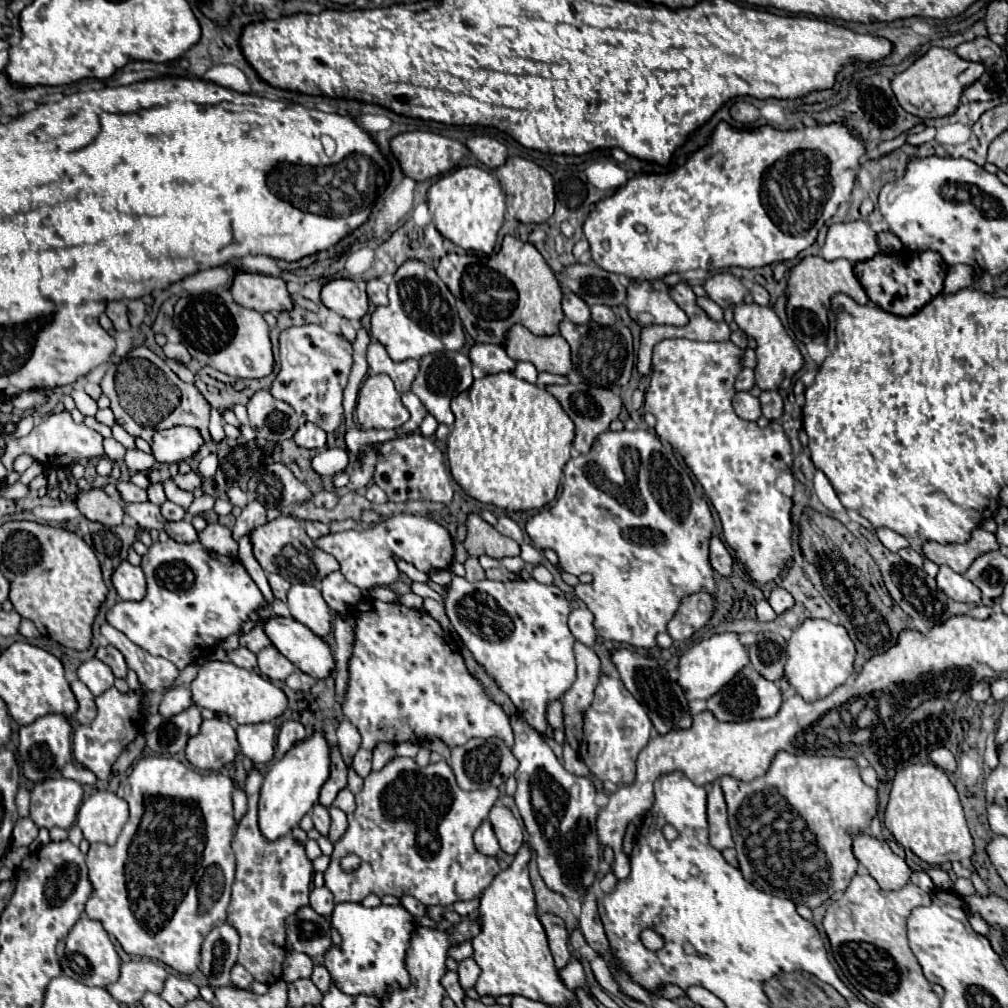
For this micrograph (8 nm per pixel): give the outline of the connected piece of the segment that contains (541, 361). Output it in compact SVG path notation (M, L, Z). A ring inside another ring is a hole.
M514 325L504 339L504 349L514 361L530 361L538 371L568 375L572 369L570 345L562 335L538 337L522 325Z

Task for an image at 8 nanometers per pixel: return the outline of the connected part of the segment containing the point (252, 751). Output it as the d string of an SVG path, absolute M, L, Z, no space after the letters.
M256 723L256 725L240 725L236 729L238 743L242 753L252 759L252 763L268 763L274 753L276 727L274 723Z

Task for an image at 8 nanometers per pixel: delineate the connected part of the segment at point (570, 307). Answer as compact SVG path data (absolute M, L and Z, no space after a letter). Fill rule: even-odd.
M574 293L564 295L562 309L564 309L566 319L572 321L572 323L576 323L576 325L582 325L582 323L590 321L590 309L588 309L588 305L578 295L574 295Z

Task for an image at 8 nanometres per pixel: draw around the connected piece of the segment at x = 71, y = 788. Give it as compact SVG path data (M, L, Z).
M54 777L36 783L30 801L30 819L38 827L70 829L84 797L84 785L74 779Z

